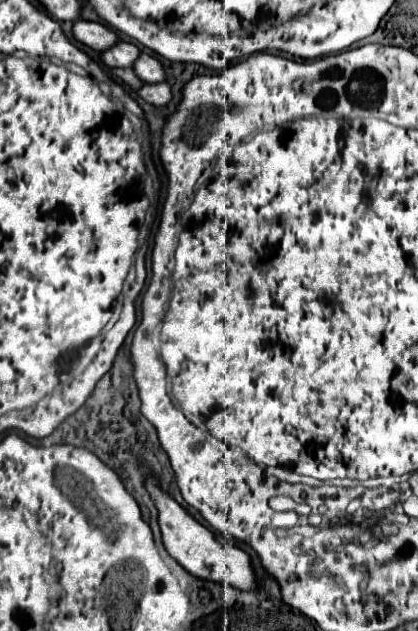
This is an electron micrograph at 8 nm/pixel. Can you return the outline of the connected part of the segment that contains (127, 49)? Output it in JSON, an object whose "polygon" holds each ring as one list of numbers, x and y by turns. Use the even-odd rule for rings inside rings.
{"polygon":[[121,41,121,43,115,45,113,49,103,51,103,53,101,53,101,59,103,59,105,65,111,67,111,69,117,69,117,67,127,69,127,67,133,67,133,63,139,59,139,55,141,55,141,51,139,51,135,45]]}

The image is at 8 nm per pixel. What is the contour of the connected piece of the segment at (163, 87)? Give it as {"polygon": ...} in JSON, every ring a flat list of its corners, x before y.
{"polygon":[[155,83,155,85,145,85,139,95,153,103,153,105,167,105,171,99,173,99,173,93,171,93,171,85,169,83]]}

